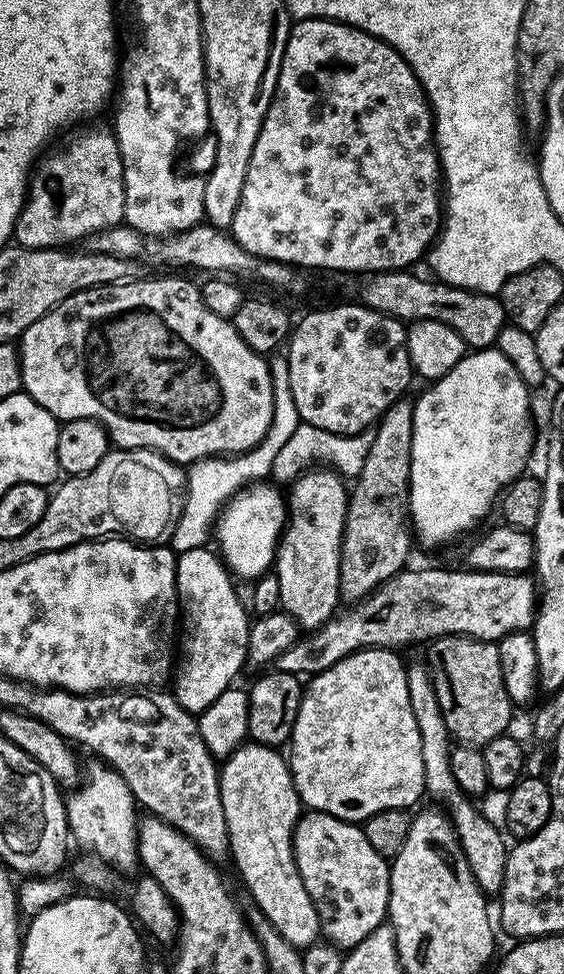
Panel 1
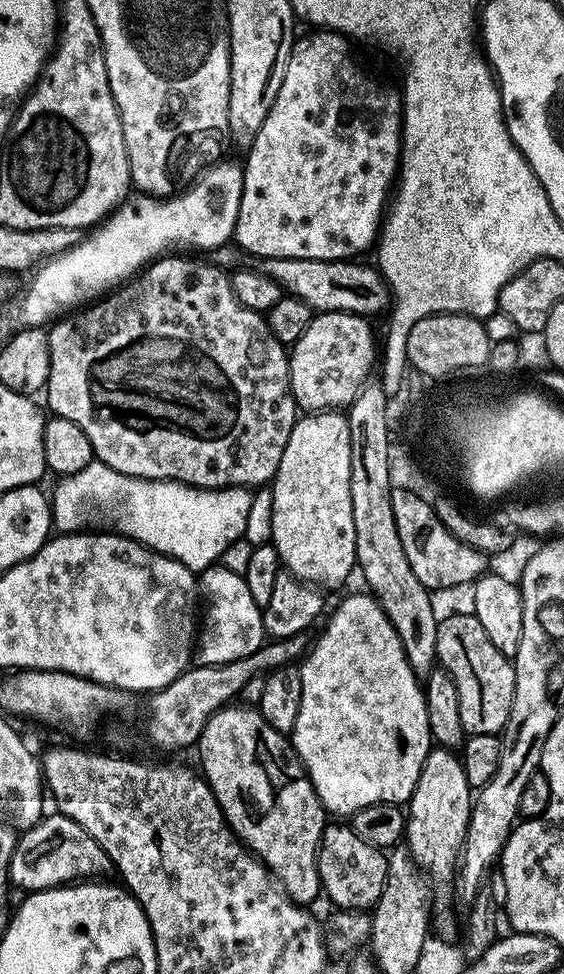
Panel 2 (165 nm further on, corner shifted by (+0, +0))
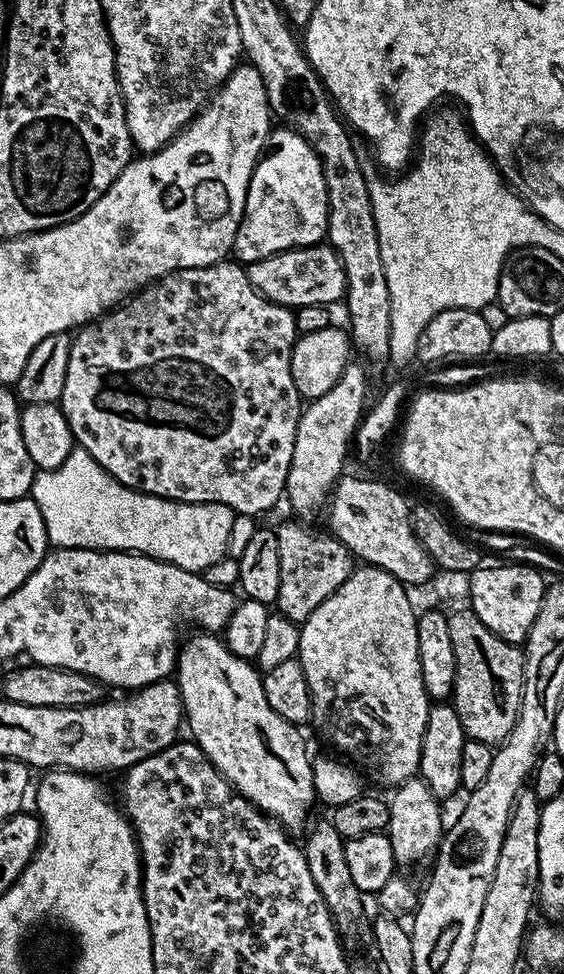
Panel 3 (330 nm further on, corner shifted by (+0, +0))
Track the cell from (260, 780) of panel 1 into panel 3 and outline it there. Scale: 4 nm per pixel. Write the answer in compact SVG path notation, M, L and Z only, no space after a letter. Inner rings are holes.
M192 635L196 636L189 640L187 637L181 643L174 669L174 679L180 687L180 697L184 703L186 728L187 731L188 728L192 731L191 739L206 754L208 761L220 771L220 775L226 777L229 784L254 807L271 816L289 833L303 833L309 823L308 807L316 800L312 760L308 756L307 746L304 745L304 736L300 733L303 731L297 725L286 722L286 718L274 714L274 710L270 710L261 673L249 661L230 651L219 635Z

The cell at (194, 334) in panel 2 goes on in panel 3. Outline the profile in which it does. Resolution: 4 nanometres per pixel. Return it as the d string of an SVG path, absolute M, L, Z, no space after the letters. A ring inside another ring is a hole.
M225 258L219 264L207 264L204 268L180 268L176 272L167 272L159 280L152 281L147 288L141 288L131 298L124 301L123 304L115 307L110 312L104 313L98 320L83 325L72 336L72 346L70 348L70 362L66 366L66 386L62 388L62 394L59 398L60 409L63 410L68 425L72 431L75 443L79 447L85 448L98 463L102 465L104 471L108 472L118 482L122 482L127 488L133 488L136 492L145 492L151 496L161 496L167 500L176 500L180 504L221 504L231 508L233 512L241 516L250 516L260 518L263 512L268 512L276 503L283 501L288 487L288 475L290 474L290 462L294 458L294 442L296 441L296 427L300 421L302 411L302 397L300 391L294 386L294 374L290 370L290 358L292 357L292 348L296 345L296 313L293 309L283 308L281 304L271 304L266 297L258 294L250 282L247 271L239 263Z

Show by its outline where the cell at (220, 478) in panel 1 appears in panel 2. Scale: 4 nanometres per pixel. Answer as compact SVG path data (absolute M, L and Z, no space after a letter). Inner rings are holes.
M93 458L89 464L82 470L78 470L78 474L73 476L65 476L55 481L56 489L50 492L50 503L52 506L52 523L55 531L60 534L72 534L80 528L83 524L98 523L101 520L105 524L105 529L115 530L119 535L127 536L130 540L137 540L139 544L144 545L145 548L151 548L154 552L161 552L163 556L170 556L173 560L177 560L179 564L184 564L192 573L199 574L206 568L211 568L217 563L216 560L224 551L227 550L228 544L232 544L237 539L238 541L243 537L246 530L246 514L250 514L250 502L252 501L252 492L246 488L191 488L189 484L180 484L176 480L142 480L138 476L127 476L118 470L114 470L110 466L103 464L101 460Z

